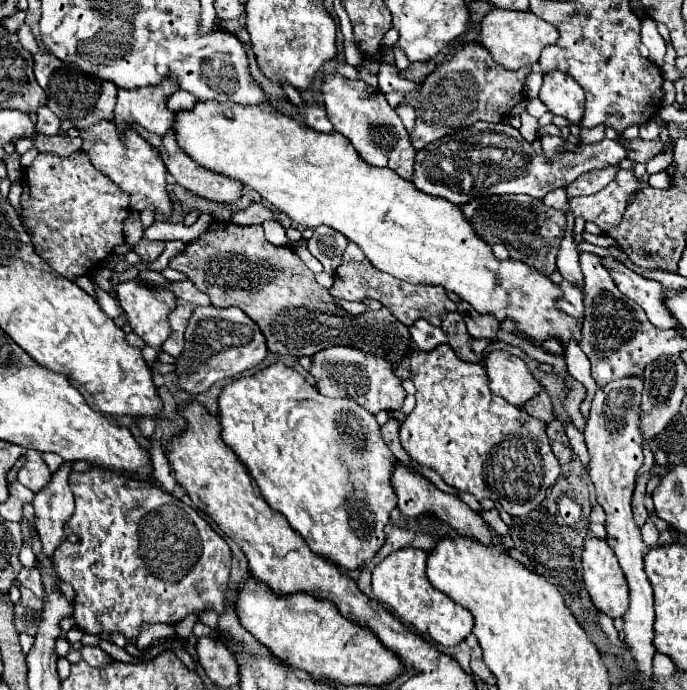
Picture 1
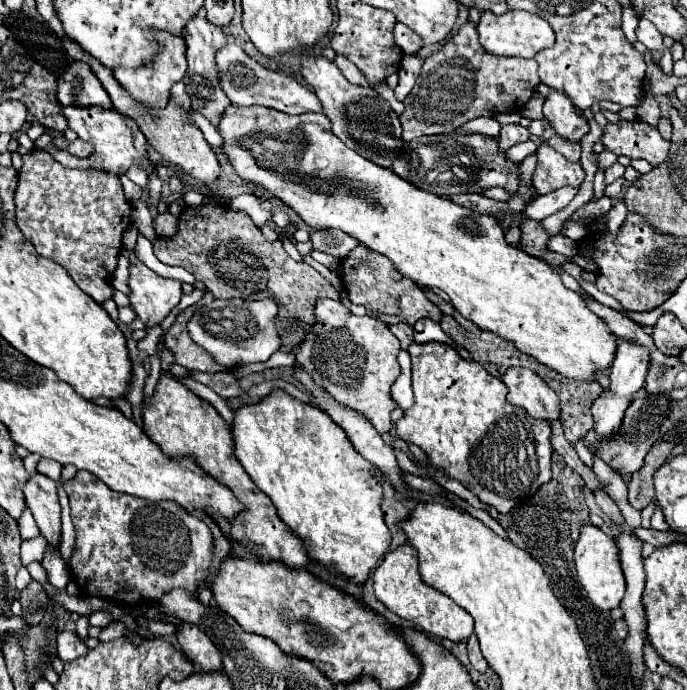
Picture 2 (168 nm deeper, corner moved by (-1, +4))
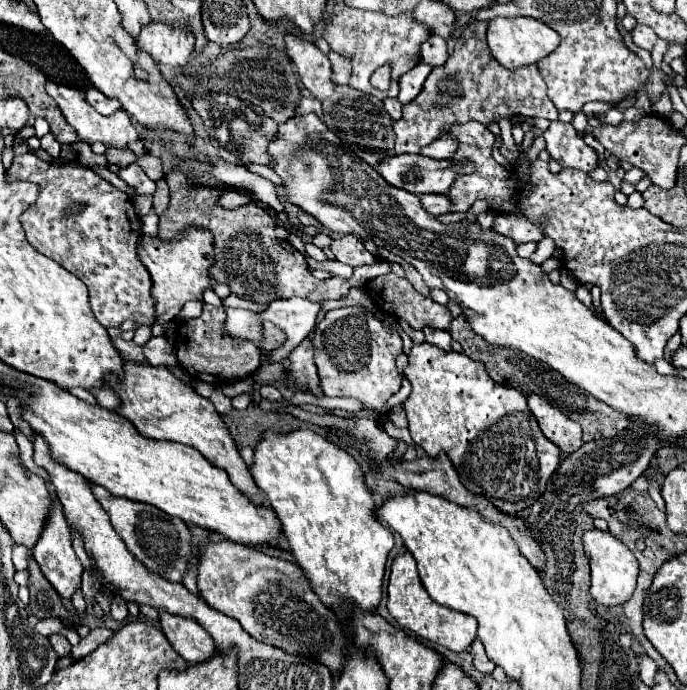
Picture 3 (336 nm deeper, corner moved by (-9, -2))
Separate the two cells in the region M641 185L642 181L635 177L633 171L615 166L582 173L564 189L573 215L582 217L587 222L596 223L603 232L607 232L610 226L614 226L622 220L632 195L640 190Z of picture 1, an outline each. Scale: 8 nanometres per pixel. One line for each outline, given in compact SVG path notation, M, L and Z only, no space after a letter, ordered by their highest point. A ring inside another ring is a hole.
M619 166L595 169L582 173L575 181L570 182L565 186L565 193L568 200L573 200L575 197L594 195L606 187L609 182L613 181Z
M620 168L613 181L601 191L594 195L575 197L568 204L575 217L592 221L603 232L607 232L610 226L622 220L632 195L640 190L641 185L642 181L635 177L633 171Z

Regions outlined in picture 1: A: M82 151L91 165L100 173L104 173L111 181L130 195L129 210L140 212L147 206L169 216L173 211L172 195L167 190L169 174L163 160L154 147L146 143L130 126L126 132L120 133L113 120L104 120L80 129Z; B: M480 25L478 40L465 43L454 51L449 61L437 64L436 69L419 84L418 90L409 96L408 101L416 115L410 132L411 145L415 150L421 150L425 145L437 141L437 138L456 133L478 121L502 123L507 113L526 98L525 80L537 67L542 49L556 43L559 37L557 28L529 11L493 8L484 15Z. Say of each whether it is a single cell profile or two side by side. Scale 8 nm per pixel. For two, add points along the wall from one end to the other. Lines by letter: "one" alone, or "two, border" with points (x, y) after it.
A: one
B: two, border (478, 40), (490, 55), (506, 68), (516, 69), (523, 65), (534, 67)

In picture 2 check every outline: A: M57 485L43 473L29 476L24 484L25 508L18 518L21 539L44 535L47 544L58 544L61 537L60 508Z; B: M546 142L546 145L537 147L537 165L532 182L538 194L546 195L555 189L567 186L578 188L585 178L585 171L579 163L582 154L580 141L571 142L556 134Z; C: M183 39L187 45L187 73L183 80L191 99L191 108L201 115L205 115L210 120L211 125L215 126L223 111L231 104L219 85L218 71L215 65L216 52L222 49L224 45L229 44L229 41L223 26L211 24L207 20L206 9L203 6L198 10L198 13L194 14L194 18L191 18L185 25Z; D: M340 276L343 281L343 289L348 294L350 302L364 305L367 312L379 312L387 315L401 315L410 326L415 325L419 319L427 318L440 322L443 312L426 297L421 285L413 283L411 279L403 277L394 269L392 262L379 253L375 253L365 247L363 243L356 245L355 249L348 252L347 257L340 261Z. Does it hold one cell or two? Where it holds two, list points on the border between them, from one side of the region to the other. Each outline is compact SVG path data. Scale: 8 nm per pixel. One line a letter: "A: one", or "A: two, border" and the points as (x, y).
A: two, border (25, 506), (28, 507), (39, 533)
B: two, border (546, 144), (563, 154), (570, 161), (578, 162)
C: one
D: one

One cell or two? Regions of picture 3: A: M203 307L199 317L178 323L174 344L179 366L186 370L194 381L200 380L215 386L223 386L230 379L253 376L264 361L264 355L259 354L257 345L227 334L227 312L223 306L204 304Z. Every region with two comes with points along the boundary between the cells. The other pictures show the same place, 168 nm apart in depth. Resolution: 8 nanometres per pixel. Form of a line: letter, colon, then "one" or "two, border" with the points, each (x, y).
A: one

